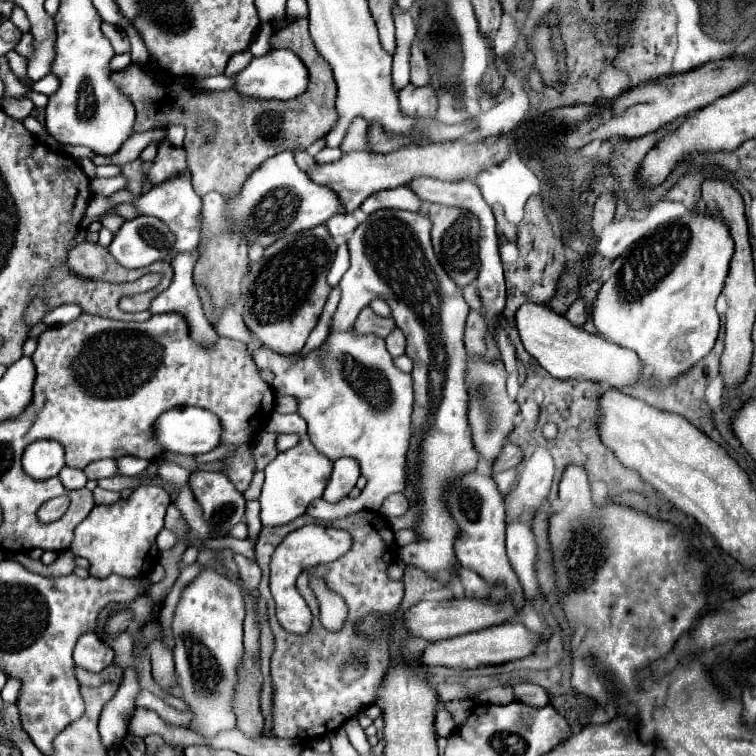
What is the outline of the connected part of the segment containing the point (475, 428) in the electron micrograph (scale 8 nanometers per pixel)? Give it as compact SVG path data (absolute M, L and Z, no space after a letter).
M470 360L468 362L468 394L470 394L470 428L476 450L486 462L494 462L502 450L504 438L514 430L518 404L506 394L506 370L502 362Z

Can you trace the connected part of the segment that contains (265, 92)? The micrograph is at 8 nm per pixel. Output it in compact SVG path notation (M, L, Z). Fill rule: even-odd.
M272 50L260 58L252 58L252 62L232 80L234 80L234 90L240 96L256 100L292 100L306 90L308 70L292 50Z

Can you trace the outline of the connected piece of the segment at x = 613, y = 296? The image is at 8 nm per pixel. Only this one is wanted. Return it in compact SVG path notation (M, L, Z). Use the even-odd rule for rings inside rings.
M700 210L694 216L684 216L678 222L658 226L650 236L634 242L620 258L614 260L610 278L604 280L592 304L592 322L598 334L604 340L634 350L644 368L650 370L648 378L652 378L658 388L666 388L714 348L720 330L716 298L722 292L732 252L734 244L728 236L728 228L724 228L718 220L712 220L708 210Z

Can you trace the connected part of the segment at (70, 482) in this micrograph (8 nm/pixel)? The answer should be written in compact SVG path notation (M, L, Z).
M68 466L58 474L58 478L62 480L62 484L64 484L68 490L80 490L80 488L84 488L84 484L88 482L88 478L84 476L82 470L68 468Z

